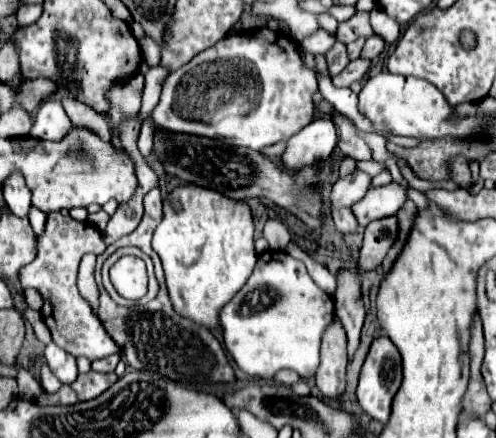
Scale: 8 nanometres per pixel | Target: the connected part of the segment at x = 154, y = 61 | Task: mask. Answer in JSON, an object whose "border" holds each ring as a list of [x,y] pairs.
{"border":[[[145,35],[139,39],[139,45],[141,45],[141,53],[147,59],[147,63],[151,67],[159,65],[159,61],[161,61],[161,47],[153,45],[153,41],[149,41],[149,37],[145,37]]]}

